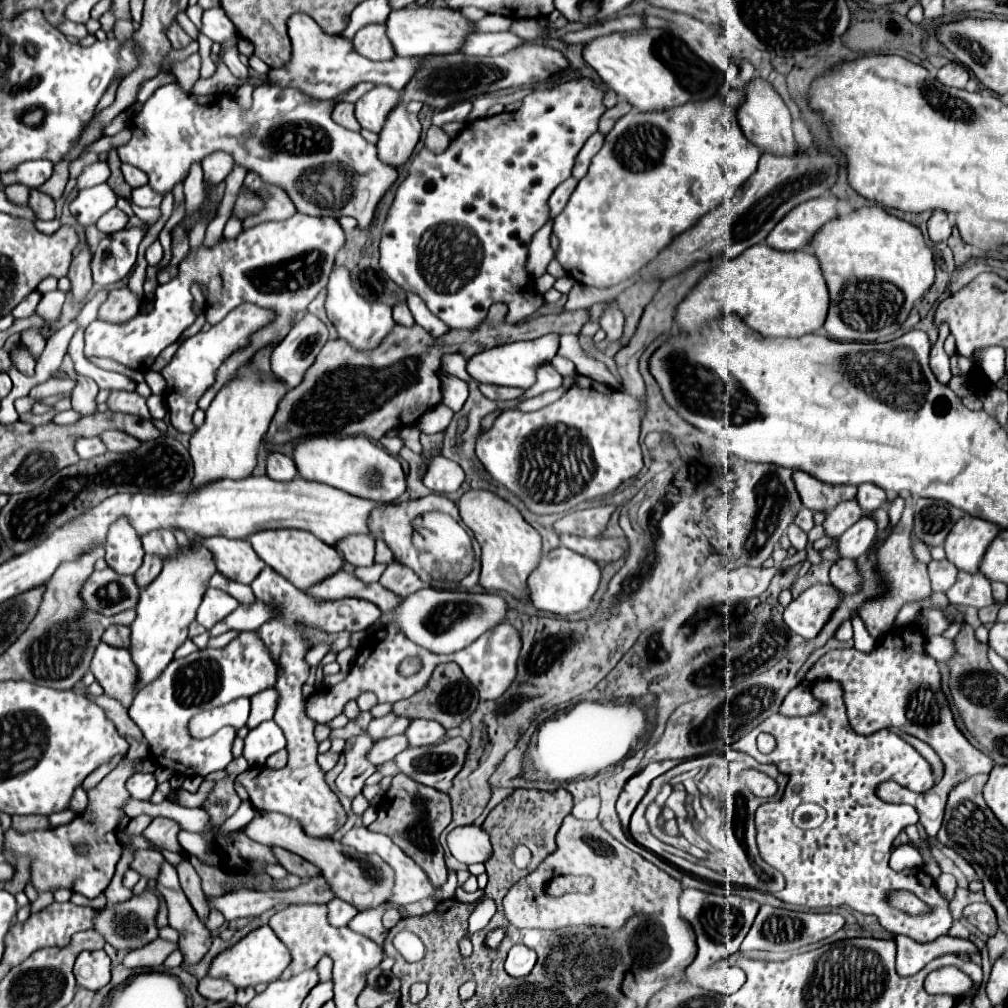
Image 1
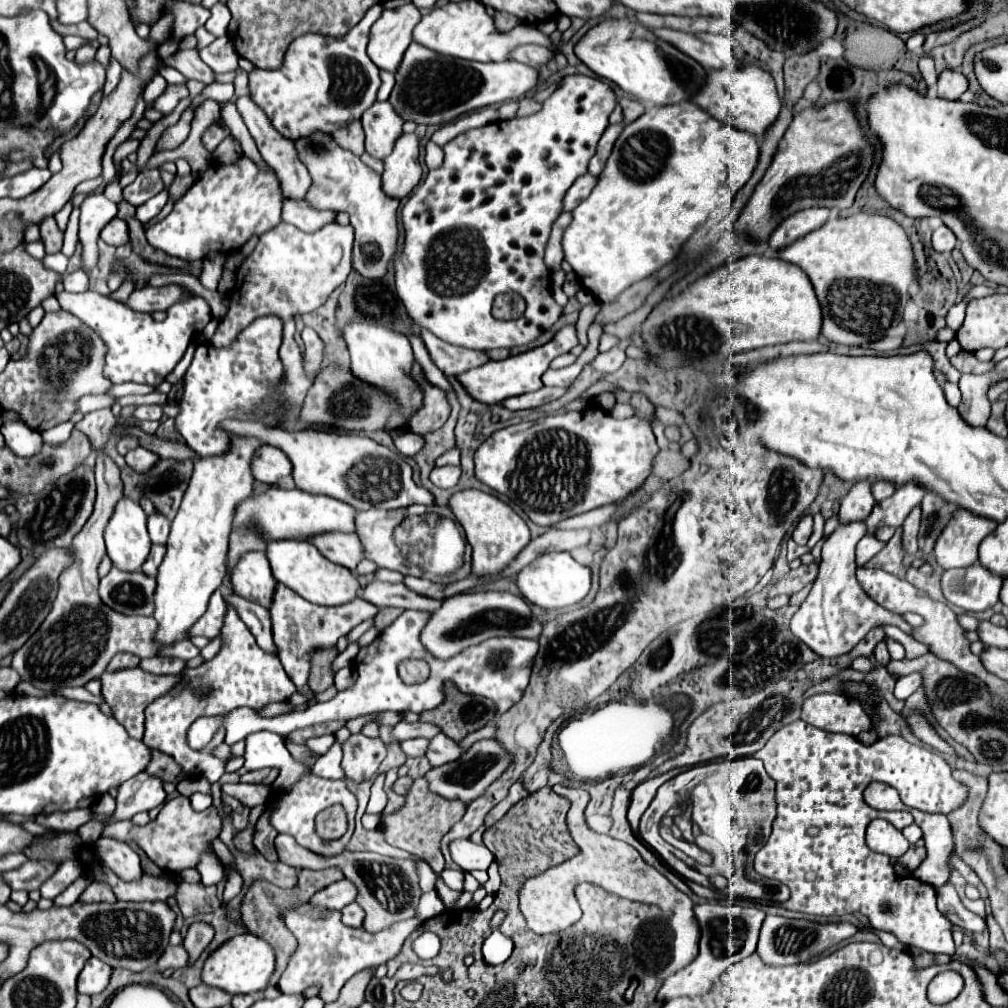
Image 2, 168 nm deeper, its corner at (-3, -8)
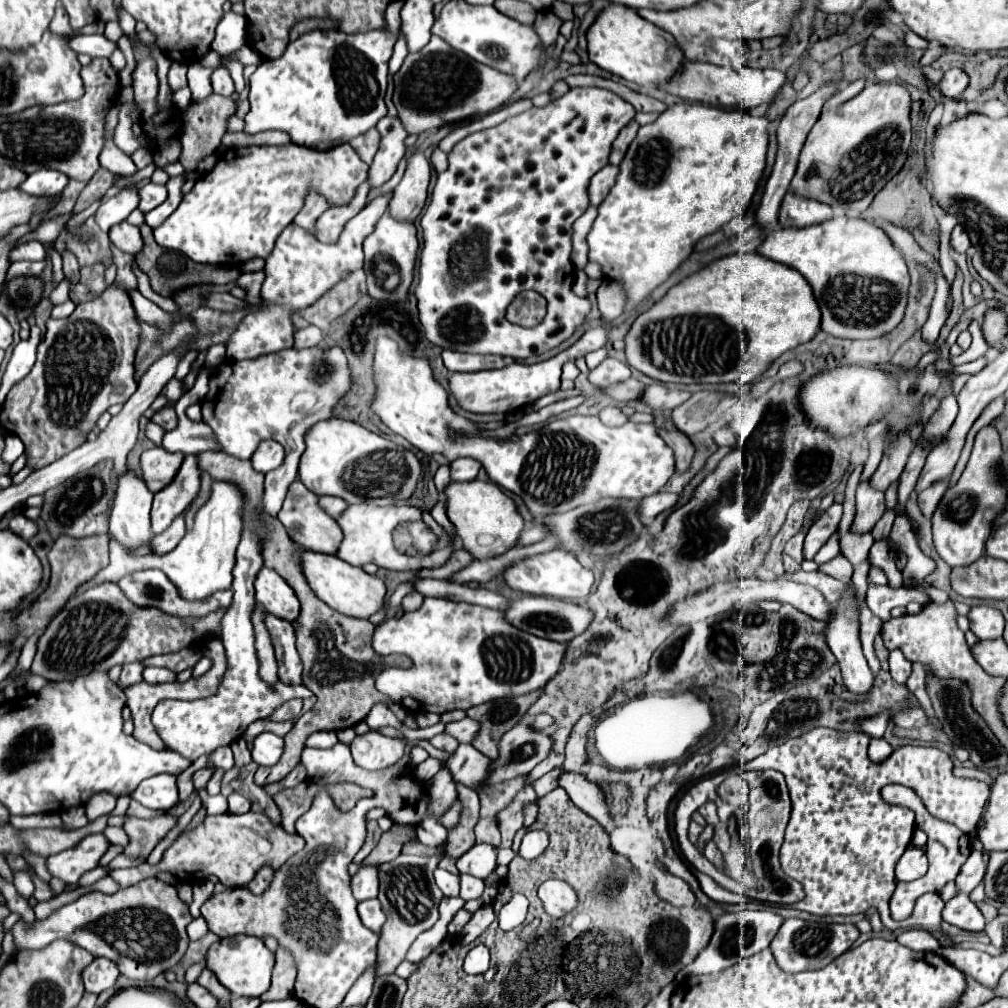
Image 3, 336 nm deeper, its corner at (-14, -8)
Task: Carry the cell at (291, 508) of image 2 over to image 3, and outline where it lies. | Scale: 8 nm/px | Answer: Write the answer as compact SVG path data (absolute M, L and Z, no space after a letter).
M319 497L319 507L321 507L327 515L331 515L333 519L337 519L337 517L341 517L341 513L347 509L347 503L345 503L343 499L339 499L339 497Z

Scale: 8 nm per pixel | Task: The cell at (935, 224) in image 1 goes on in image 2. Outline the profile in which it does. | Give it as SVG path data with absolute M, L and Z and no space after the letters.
M940 225L932 235L932 247L940 253L946 253L952 251L954 245L956 245L956 237L952 235L952 231L946 225Z

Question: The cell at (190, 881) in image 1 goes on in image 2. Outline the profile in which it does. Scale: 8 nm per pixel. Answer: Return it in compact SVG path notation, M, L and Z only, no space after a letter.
M192 923L186 937L184 937L184 949L190 955L190 967L196 963L196 959L200 957L200 953L208 947L208 943L214 937L214 929L208 923Z

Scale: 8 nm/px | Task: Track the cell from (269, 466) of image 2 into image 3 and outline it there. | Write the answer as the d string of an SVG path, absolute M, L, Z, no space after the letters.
M265 441L257 447L257 451L251 457L253 469L259 473L269 473L273 469L279 469L285 461L285 449L277 441Z

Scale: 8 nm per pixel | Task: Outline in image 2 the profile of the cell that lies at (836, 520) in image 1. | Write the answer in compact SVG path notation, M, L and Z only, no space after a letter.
M856 481L850 491L840 501L840 523L844 521L858 521L866 519L868 513L872 513L872 507L876 505L872 497L872 483L874 481Z

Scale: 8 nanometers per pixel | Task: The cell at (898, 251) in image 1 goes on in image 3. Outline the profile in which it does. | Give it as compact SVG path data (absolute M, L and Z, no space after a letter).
M837 217L825 221L823 225L811 225L811 229L777 229L769 233L763 243L759 245L759 253L785 263L809 281L813 287L815 299L821 307L821 329L831 333L833 337L847 337L847 339L873 339L891 333L899 321L903 321L905 307L907 307L907 293L909 293L909 267L903 255L895 249L889 235L865 219L849 219Z

